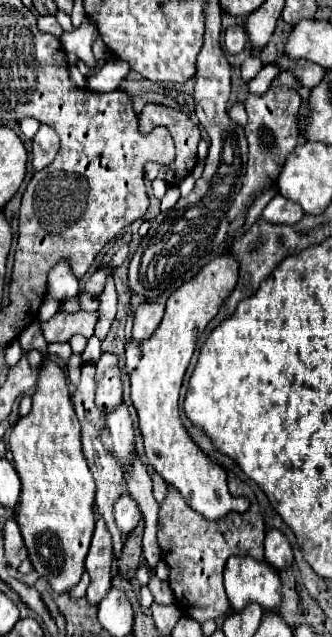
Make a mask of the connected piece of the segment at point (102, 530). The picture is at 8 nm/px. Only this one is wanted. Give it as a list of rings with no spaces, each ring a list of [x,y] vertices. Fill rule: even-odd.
[[[97,517],[95,535],[87,553],[85,569],[91,577],[89,589],[87,589],[87,601],[91,605],[99,605],[99,601],[107,595],[111,587],[111,561],[113,561],[113,541],[105,527],[105,521]]]

